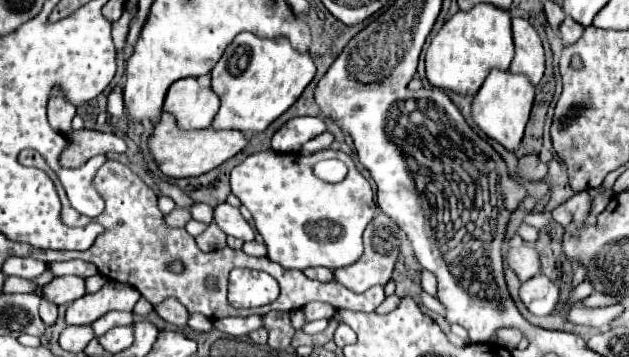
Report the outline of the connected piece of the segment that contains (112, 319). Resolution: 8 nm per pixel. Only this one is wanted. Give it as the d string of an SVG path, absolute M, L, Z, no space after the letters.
M107 312L103 318L99 318L93 324L93 332L95 332L95 336L103 336L107 330L111 330L115 326L129 326L133 322L135 322L133 312Z

